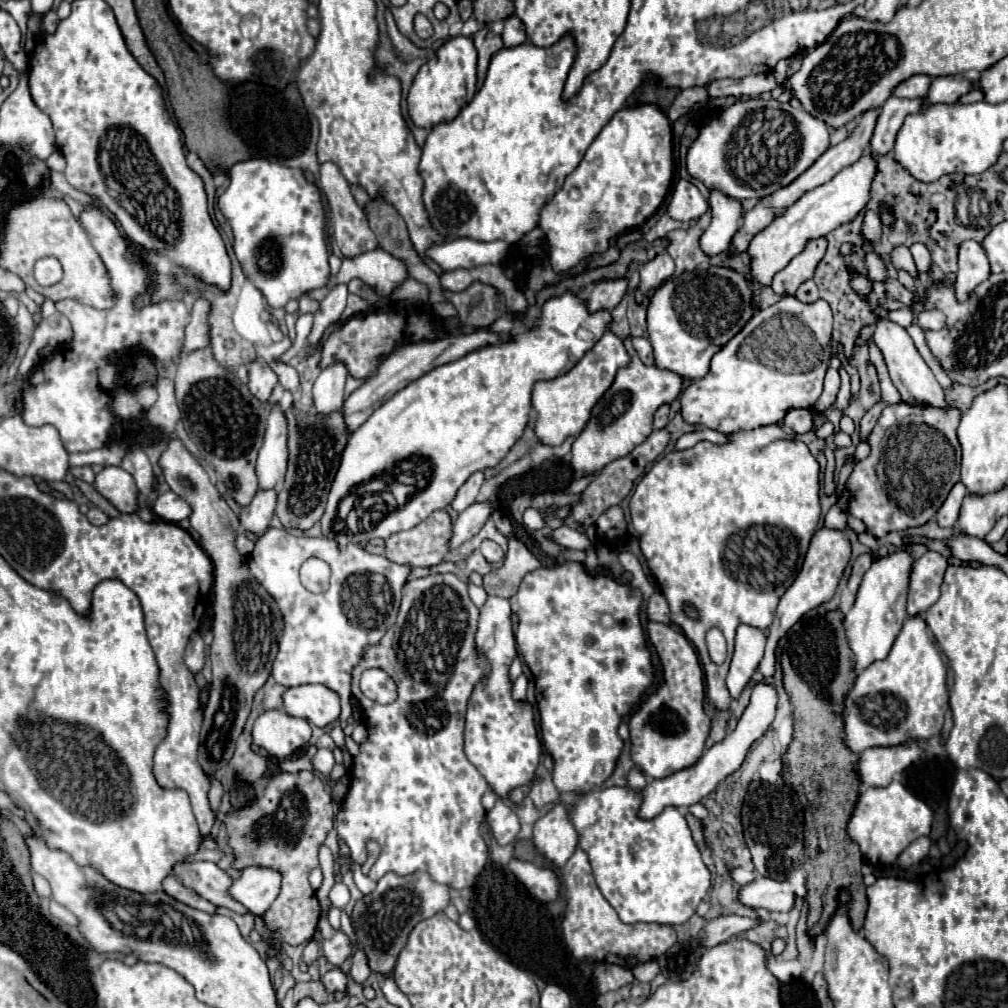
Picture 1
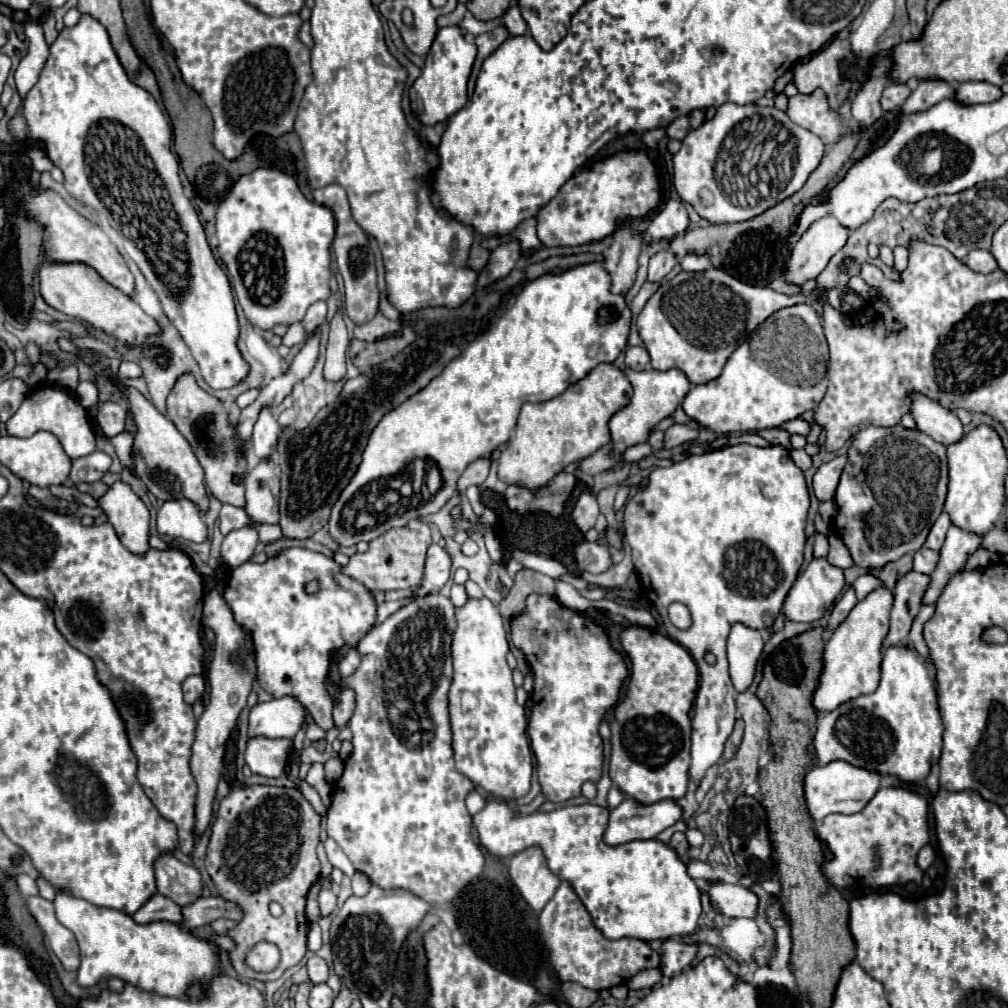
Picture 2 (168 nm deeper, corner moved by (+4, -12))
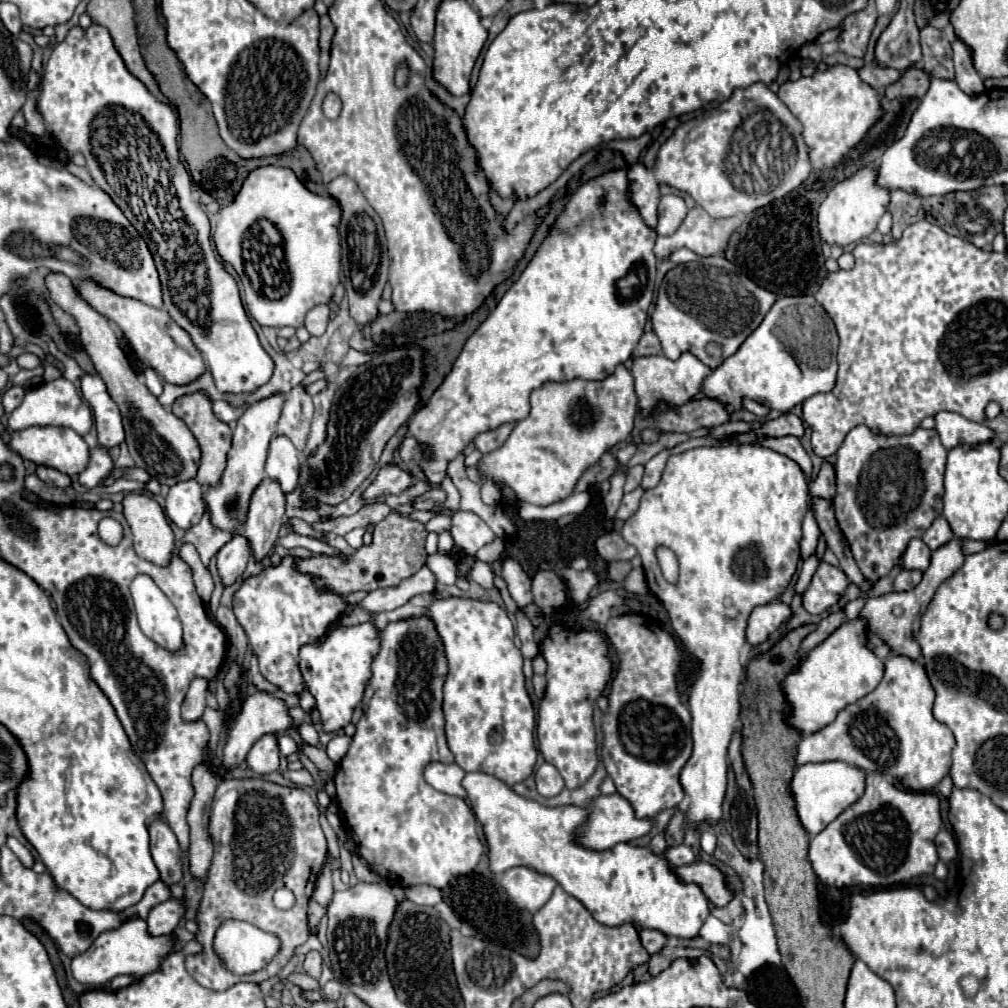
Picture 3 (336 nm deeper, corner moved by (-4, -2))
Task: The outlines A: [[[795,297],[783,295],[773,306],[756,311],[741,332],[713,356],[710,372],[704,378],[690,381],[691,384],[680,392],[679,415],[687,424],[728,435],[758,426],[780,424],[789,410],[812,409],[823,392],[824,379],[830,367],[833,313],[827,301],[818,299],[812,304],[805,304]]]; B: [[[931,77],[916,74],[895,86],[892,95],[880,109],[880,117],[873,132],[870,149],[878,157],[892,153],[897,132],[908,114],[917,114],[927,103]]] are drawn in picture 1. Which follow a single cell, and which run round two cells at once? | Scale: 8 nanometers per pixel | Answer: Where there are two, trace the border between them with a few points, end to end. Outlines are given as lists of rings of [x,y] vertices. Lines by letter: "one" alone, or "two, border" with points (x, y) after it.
A: one
B: two, border (891, 95), (910, 98), (925, 97)

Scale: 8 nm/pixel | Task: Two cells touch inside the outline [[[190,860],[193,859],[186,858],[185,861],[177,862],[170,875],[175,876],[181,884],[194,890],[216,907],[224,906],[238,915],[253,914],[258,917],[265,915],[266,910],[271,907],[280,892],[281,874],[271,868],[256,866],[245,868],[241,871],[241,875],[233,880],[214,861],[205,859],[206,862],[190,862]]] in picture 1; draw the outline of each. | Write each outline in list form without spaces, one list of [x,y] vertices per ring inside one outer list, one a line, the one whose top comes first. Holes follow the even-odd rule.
[[[186,858],[185,861],[177,862],[170,875],[175,876],[181,884],[194,890],[216,907],[224,906],[238,915],[248,914],[242,904],[229,896],[228,891],[233,879],[227,872],[208,859],[205,859],[206,862],[190,862],[190,860],[193,859]]]
[[[252,866],[241,871],[229,887],[229,896],[242,904],[248,914],[265,915],[280,892],[281,874],[271,868]]]

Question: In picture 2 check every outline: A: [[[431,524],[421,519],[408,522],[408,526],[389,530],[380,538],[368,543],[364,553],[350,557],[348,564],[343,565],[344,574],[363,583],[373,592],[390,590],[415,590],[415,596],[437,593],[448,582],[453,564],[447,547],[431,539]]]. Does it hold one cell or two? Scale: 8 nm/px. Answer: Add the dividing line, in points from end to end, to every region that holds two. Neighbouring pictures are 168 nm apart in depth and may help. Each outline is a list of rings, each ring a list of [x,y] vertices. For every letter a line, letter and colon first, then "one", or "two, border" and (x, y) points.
A: two, border (434, 541), (426, 550), (422, 579), (416, 588)

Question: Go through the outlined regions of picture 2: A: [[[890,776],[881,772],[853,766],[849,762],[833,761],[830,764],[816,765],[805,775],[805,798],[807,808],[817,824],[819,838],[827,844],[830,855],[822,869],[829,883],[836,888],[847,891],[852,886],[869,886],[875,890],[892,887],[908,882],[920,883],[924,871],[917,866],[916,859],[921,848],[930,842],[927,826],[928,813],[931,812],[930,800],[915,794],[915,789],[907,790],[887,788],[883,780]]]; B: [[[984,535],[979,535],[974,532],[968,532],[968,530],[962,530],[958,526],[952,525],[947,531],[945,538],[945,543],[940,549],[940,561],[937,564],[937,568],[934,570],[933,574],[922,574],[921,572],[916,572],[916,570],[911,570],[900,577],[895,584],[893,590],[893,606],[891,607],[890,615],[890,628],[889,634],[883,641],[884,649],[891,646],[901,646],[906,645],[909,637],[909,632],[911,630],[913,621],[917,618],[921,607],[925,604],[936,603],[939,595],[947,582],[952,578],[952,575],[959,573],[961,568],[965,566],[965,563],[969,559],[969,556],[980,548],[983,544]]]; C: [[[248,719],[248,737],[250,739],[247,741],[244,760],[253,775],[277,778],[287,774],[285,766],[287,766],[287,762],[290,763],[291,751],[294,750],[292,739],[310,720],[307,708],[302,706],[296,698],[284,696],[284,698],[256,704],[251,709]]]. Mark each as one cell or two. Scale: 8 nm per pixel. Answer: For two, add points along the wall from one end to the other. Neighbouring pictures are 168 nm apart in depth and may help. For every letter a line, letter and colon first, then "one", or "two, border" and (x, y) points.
A: two, border (884, 785), (858, 811), (854, 813), (830, 813), (817, 824)
B: two, border (930, 575), (930, 583), (922, 597), (924, 604)
C: two, border (250, 738), (255, 735), (265, 735), (267, 737), (291, 739)

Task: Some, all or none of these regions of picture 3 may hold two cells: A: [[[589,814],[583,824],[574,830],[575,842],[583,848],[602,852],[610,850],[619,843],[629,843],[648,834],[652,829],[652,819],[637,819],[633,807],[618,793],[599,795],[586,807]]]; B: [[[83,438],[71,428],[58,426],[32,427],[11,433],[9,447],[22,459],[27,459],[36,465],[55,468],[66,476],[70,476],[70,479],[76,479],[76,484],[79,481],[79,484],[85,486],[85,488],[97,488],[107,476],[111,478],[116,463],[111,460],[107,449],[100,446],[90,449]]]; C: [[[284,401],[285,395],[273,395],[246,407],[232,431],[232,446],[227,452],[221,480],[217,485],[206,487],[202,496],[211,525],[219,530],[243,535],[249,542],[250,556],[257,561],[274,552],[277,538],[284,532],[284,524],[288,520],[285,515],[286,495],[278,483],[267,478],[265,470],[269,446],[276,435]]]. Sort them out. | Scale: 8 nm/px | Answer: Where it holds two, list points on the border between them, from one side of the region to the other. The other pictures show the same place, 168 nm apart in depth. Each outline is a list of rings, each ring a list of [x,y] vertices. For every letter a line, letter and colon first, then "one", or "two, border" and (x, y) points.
A: one
B: two, border (90, 449), (88, 463), (77, 475), (76, 479)
C: two, border (267, 478), (251, 494), (241, 533)

